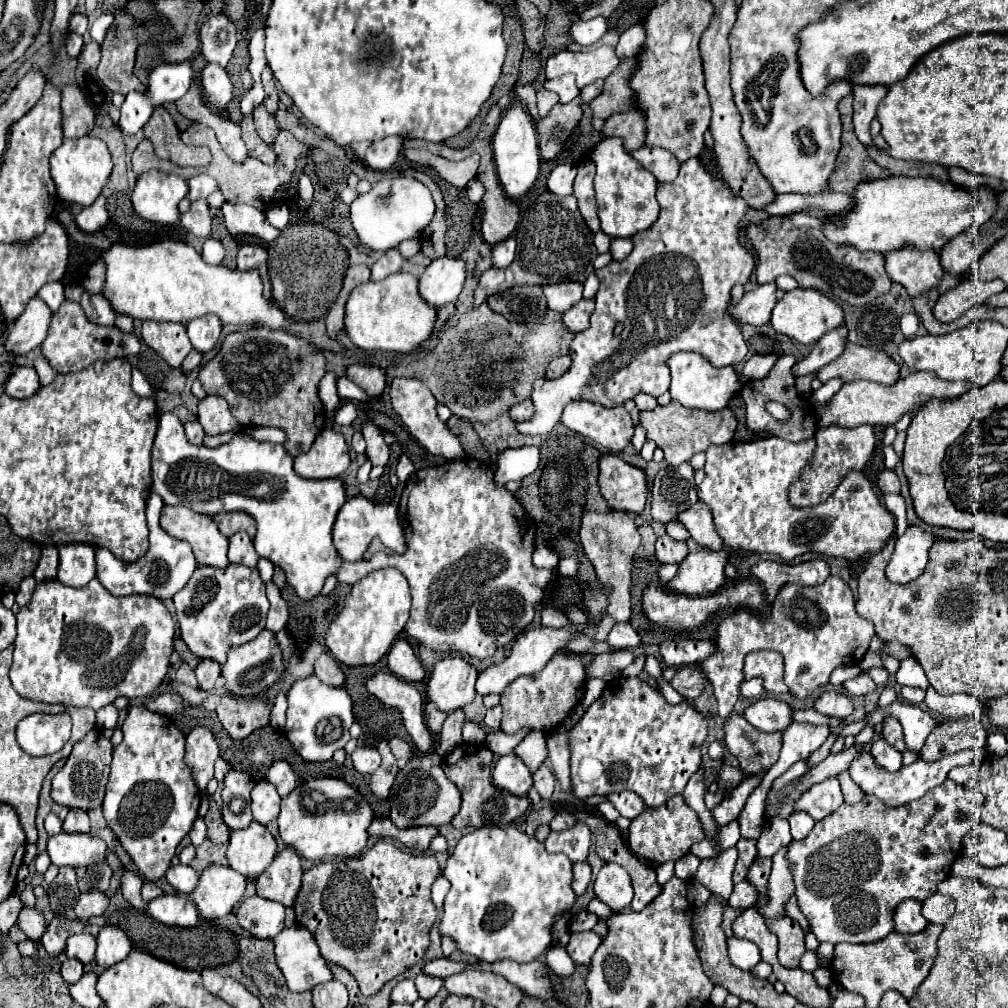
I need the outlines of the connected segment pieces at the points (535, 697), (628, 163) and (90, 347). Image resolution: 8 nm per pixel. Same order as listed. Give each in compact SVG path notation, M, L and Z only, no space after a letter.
M558 652L548 666L532 676L520 676L504 690L502 698L500 698L500 706L502 706L502 732L506 734L516 734L522 728L528 730L544 730L544 732L552 732L556 730L570 714L572 710L580 704L582 696L586 690L586 670L582 664L582 658L578 652Z
M602 138L596 144L592 158L596 164L596 212L602 222L602 232L610 238L632 238L634 234L650 228L660 212L656 200L656 178L640 162L636 162L616 138Z
M62 302L62 306L52 314L48 336L42 342L42 356L60 374L80 372L96 360L126 358L138 352L140 352L140 340L134 334L124 334L118 328L106 328L100 324L92 324L90 320L86 320L84 310L76 302Z

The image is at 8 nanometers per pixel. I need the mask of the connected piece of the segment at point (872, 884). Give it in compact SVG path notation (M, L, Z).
M946 780L944 784L928 790L920 800L912 800L912 802L902 804L902 806L890 808L884 802L880 802L876 796L868 794L858 804L842 804L832 816L826 816L824 820L816 822L814 828L810 830L810 834L804 840L798 840L798 842L792 842L789 845L787 854L791 870L794 872L798 906L800 906L800 912L808 918L814 936L820 942L832 942L832 944L840 944L840 942L852 942L852 944L858 942L858 944L864 944L864 942L878 942L878 940L886 938L894 930L894 920L892 918L894 918L896 906L902 900L906 900L906 898L918 898L920 902L924 902L928 896L932 896L936 892L936 886L950 876L952 862L956 860L956 856L962 854L962 838L972 830L972 824L980 822L980 810L982 810L982 796L980 796L980 792L966 790L964 786L960 786L960 784L952 782L952 780Z

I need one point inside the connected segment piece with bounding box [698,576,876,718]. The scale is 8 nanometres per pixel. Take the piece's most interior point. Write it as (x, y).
(816, 628)

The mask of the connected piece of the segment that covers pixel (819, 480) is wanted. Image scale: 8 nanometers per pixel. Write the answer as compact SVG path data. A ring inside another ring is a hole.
M860 426L860 428L820 428L814 436L816 448L814 456L810 460L810 466L800 472L800 478L794 480L788 488L788 502L794 508L806 508L816 506L824 502L836 486L844 480L844 476L852 470L864 470L868 464L872 452L874 452L874 432L872 426Z

